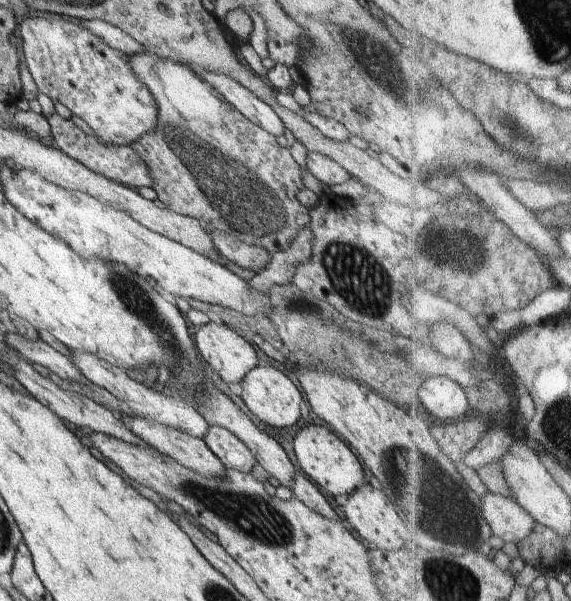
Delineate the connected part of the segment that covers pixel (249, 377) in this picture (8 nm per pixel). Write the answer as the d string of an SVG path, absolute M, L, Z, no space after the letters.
M258 366L251 370L241 380L242 392L238 399L240 404L250 413L254 414L274 426L274 428L290 428L297 424L299 419L302 419L300 412L300 402L302 402L302 394L300 390L292 383L292 380L276 368L267 368Z

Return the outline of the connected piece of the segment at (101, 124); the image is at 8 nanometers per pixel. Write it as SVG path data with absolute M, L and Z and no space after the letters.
M62 15L52 16L52 18L46 18L46 16L28 16L28 18L20 19L20 36L22 40L22 49L26 64L33 76L34 82L39 90L46 96L49 96L53 102L60 102L64 104L68 110L74 116L79 116L94 130L95 135L107 145L129 145L141 136L144 136L147 132L154 131L155 124L157 123L157 104L151 92L138 80L138 77L130 70L129 58L123 52L108 46L103 40L95 37L92 32L76 22L70 22L66 18L62 18Z

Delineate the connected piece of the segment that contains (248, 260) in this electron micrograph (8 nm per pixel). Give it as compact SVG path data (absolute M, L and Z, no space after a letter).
M209 229L209 233L219 252L226 256L228 260L234 262L236 266L259 269L262 272L270 263L271 257L269 257L269 252L266 252L266 249L258 249L256 246L247 245L244 241L239 241L222 231Z

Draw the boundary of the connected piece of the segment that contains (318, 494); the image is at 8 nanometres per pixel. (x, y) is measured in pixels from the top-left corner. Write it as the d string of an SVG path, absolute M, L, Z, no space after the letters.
M295 472L290 489L293 492L292 496L300 499L300 502L310 507L314 512L329 519L340 519L332 506L326 501L324 492L316 488L310 480L307 480L302 472Z

